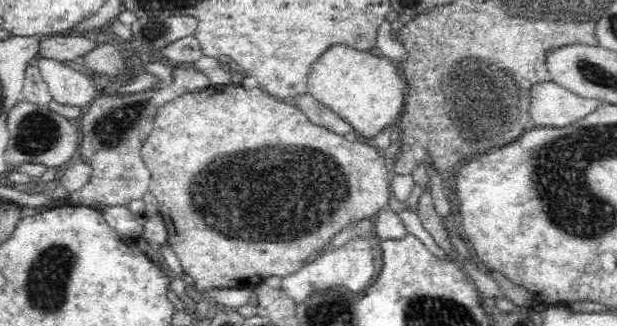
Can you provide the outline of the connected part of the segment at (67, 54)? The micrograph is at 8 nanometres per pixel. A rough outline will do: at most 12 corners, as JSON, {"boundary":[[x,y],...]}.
{"boundary":[[79,34],[43,36],[35,59],[73,61],[94,41]]}

